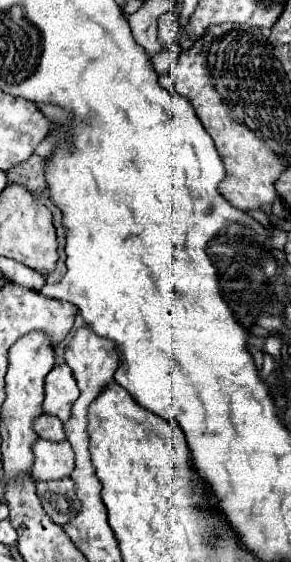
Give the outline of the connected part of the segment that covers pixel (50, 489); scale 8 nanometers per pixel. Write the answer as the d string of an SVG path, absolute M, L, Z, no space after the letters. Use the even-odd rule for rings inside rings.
M64 477L60 481L38 481L36 489L44 511L58 525L66 525L78 515L80 501L76 497L74 481L70 477Z

